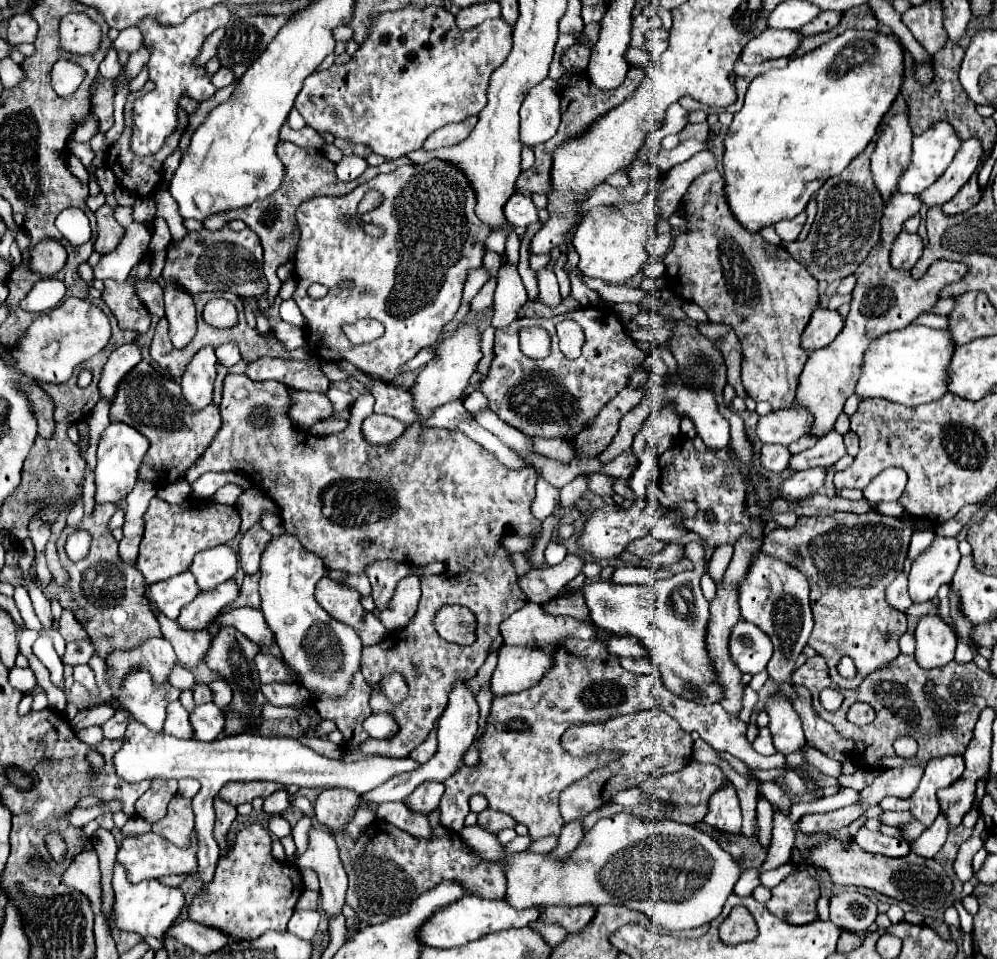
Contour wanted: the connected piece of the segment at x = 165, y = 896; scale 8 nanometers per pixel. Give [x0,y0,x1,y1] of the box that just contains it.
[113,867,185,939]

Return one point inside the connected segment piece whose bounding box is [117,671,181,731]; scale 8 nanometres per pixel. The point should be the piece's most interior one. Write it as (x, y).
(148, 704)

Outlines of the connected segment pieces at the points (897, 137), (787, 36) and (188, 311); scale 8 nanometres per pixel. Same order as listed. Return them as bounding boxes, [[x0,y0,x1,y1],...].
[[871,113,913,203],[741,29,801,63],[165,287,195,347]]

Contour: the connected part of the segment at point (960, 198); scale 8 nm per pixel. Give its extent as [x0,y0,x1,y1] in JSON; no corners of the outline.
[945,169,979,215]

